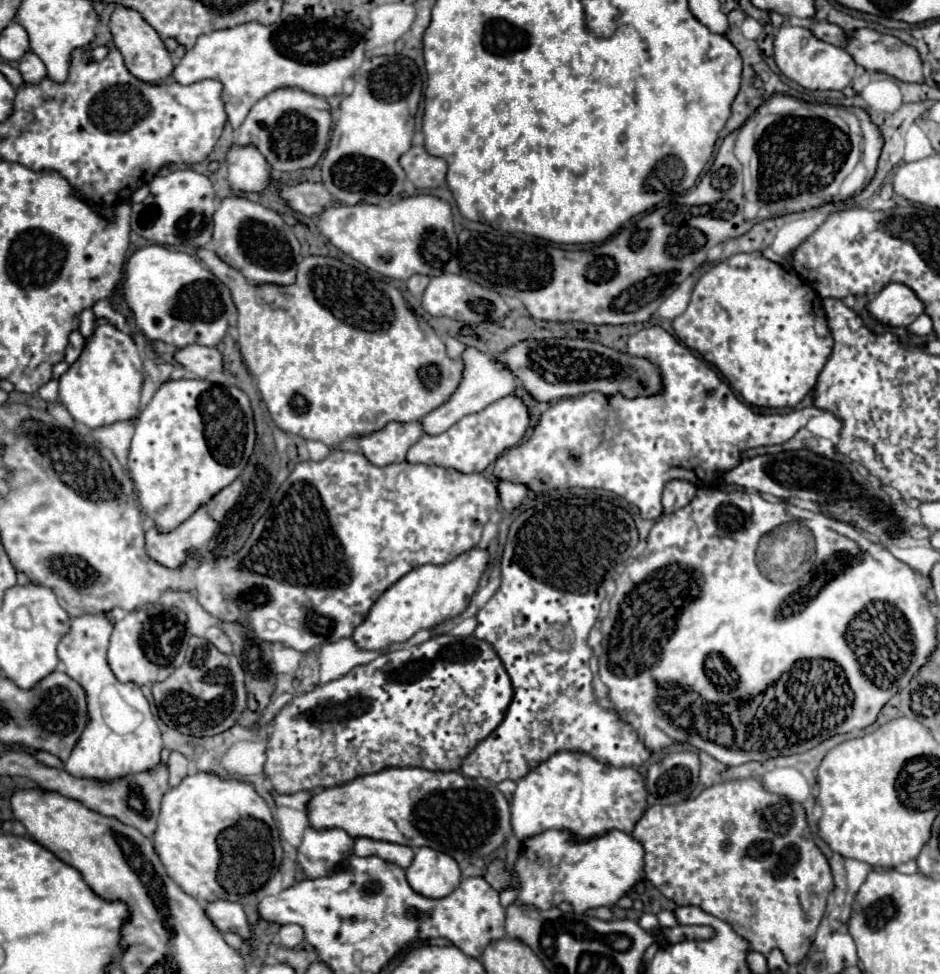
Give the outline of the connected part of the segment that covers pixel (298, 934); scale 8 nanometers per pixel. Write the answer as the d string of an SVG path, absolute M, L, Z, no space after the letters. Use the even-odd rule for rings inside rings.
M284 925L278 931L278 943L286 949L294 949L304 941L304 929L300 925Z

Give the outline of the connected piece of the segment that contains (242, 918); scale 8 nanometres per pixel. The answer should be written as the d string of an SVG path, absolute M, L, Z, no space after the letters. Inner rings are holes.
M212 901L212 903L206 903L204 911L206 911L208 919L212 919L216 929L234 931L244 939L250 935L250 929L248 929L248 923L246 923L246 915L244 915L240 903Z

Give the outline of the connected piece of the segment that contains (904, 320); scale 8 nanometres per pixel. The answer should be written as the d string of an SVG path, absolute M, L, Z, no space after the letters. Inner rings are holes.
M890 283L868 301L866 311L880 325L906 327L920 313L924 313L924 305L918 301L918 297L906 285Z

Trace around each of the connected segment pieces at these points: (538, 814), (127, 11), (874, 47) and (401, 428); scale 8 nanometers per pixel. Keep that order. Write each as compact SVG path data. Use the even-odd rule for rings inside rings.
M560 751L518 781L512 795L512 831L522 841L548 829L568 829L578 839L610 829L630 833L646 811L644 777L632 767L600 763L584 753Z
M116 5L114 13L110 17L110 31L112 31L114 45L120 49L124 63L134 77L138 77L146 83L160 83L166 77L170 77L170 73L174 69L172 57L166 51L166 45L160 39L160 35L154 31L152 25L148 25L142 19L142 15L138 11L132 11L130 7L124 7L124 5Z
M856 29L850 33L848 43L844 47L858 65L862 65L866 71L880 71L886 73L890 77L896 77L898 81L916 81L922 83L924 75L922 75L922 61L918 57L918 51L906 43L902 43L900 39L892 37L892 35L882 35L874 29Z
M420 421L412 423L388 423L386 427L354 437L364 457L374 465L390 465L402 463L406 459L406 451L424 435L424 427Z

